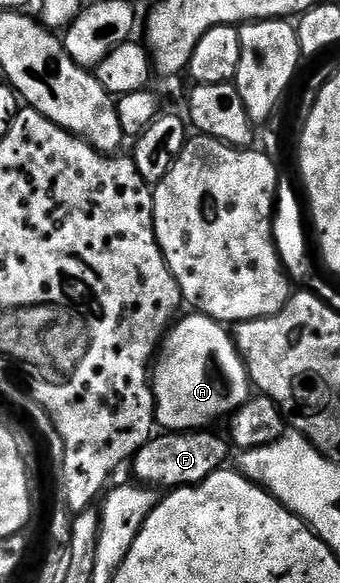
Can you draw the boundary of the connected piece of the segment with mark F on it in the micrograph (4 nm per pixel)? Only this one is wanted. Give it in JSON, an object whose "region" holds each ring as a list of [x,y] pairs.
{"region":[[[195,431],[195,432],[162,432],[157,436],[151,437],[149,442],[144,444],[144,448],[140,448],[132,459],[132,467],[134,466],[134,474],[139,483],[147,488],[157,488],[162,492],[177,490],[183,486],[198,486],[208,476],[212,476],[212,472],[223,469],[227,465],[226,457],[229,456],[232,446],[225,437],[220,438],[214,432]]]}

